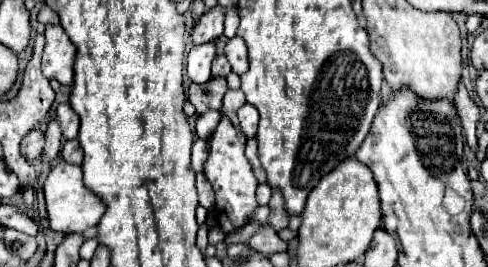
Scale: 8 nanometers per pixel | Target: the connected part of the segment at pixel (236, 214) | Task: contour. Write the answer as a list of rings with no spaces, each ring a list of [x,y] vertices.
[[[221,117],[221,123],[217,125],[217,129],[213,131],[211,139],[209,139],[209,157],[205,161],[203,167],[213,191],[215,191],[215,209],[219,209],[217,213],[217,221],[219,227],[223,229],[223,233],[233,233],[243,229],[251,215],[259,209],[255,191],[257,191],[257,179],[253,175],[253,169],[245,157],[245,137],[233,127],[233,123],[229,121],[229,117]]]

